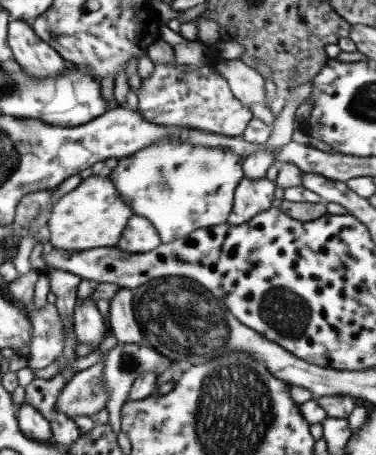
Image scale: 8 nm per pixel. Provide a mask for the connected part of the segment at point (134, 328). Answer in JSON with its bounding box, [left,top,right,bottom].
[109,289,143,345]

